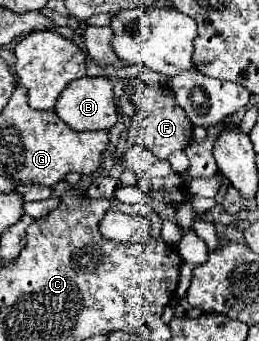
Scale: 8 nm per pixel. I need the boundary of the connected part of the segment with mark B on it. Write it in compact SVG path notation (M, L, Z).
M81 77L67 85L55 103L57 115L75 131L111 129L117 123L117 107L113 101L113 85L107 77Z

